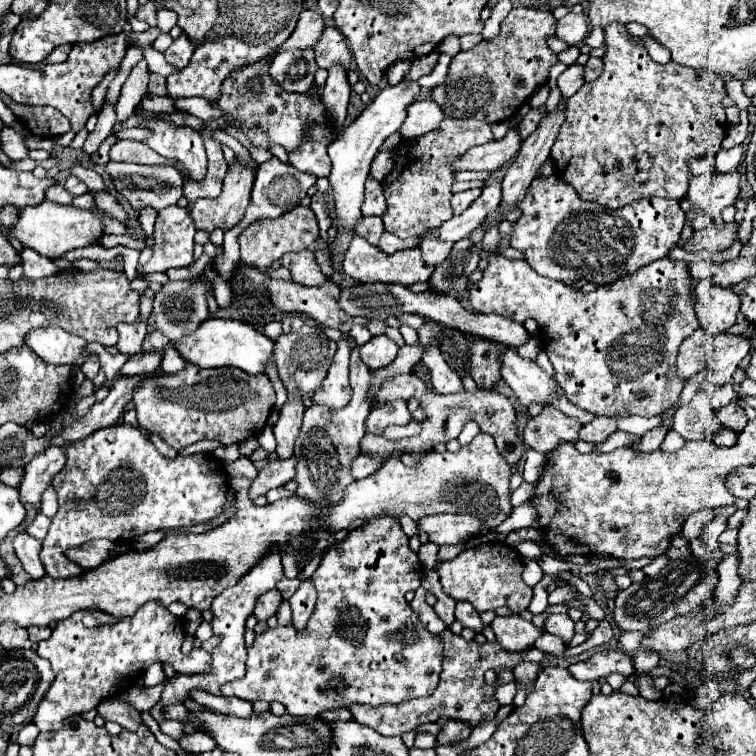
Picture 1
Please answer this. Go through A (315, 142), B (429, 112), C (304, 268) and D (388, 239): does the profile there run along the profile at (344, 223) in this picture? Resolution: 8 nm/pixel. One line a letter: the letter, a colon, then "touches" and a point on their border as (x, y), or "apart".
A: touches (330, 160)
B: touches (406, 114)
C: apart
D: apart

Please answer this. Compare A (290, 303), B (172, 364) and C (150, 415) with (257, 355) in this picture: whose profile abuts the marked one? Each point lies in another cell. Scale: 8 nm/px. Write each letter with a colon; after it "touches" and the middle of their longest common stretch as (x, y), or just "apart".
A: apart
B: touches (180, 353)
C: touches (226, 366)

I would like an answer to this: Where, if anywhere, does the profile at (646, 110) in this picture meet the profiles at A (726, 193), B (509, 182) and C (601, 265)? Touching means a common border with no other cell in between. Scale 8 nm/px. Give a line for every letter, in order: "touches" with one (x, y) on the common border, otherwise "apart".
A: touches (688, 185)
B: touches (559, 127)
C: touches (610, 207)

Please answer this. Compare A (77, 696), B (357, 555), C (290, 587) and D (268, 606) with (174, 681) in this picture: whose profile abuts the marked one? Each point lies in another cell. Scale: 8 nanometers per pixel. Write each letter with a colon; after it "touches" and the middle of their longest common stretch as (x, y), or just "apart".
A: touches (198, 672)
B: touches (237, 678)
C: touches (277, 581)
D: touches (260, 597)

